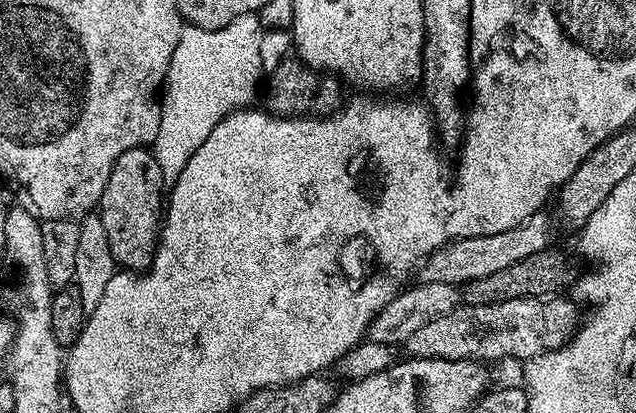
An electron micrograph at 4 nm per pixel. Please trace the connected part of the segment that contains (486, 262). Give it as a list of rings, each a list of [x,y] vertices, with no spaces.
[[[537,212],[531,214],[522,224],[518,224],[506,232],[498,232],[494,236],[459,238],[457,242],[435,250],[424,261],[424,265],[419,267],[418,278],[422,282],[450,284],[460,288],[470,280],[482,280],[484,276],[502,272],[502,268],[510,268],[512,264],[533,258],[534,255],[541,254],[552,245],[552,222],[544,215],[544,212]]]

